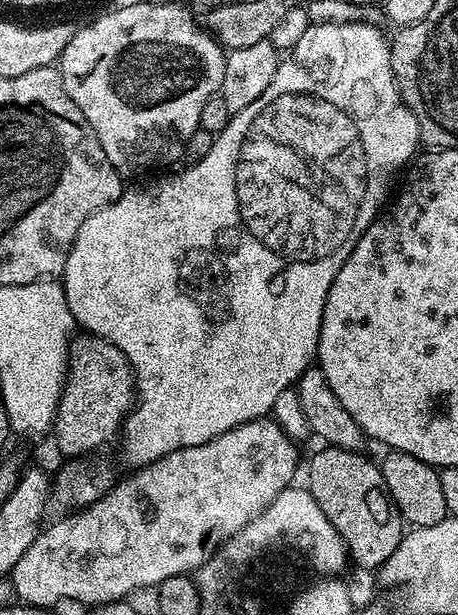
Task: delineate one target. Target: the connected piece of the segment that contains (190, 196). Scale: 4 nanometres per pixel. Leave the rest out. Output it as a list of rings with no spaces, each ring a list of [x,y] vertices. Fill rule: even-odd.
[[[369,22],[346,24],[309,23],[306,34],[281,59],[274,82],[258,102],[250,102],[246,110],[235,113],[226,130],[215,133],[210,154],[195,161],[185,172],[152,180],[149,184],[129,187],[110,206],[90,214],[78,230],[68,252],[62,283],[72,319],[85,333],[109,340],[132,363],[136,377],[138,399],[124,418],[118,433],[118,445],[124,451],[129,469],[144,468],[158,458],[179,448],[202,446],[251,420],[267,417],[282,390],[293,387],[306,369],[313,367],[322,330],[322,314],[326,310],[326,294],[342,270],[342,262],[350,258],[358,238],[372,225],[381,211],[380,199],[392,184],[396,171],[403,169],[421,147],[418,118],[404,105],[392,69],[392,50],[389,41]],[[364,136],[380,136],[380,169],[368,168],[364,153]]]

